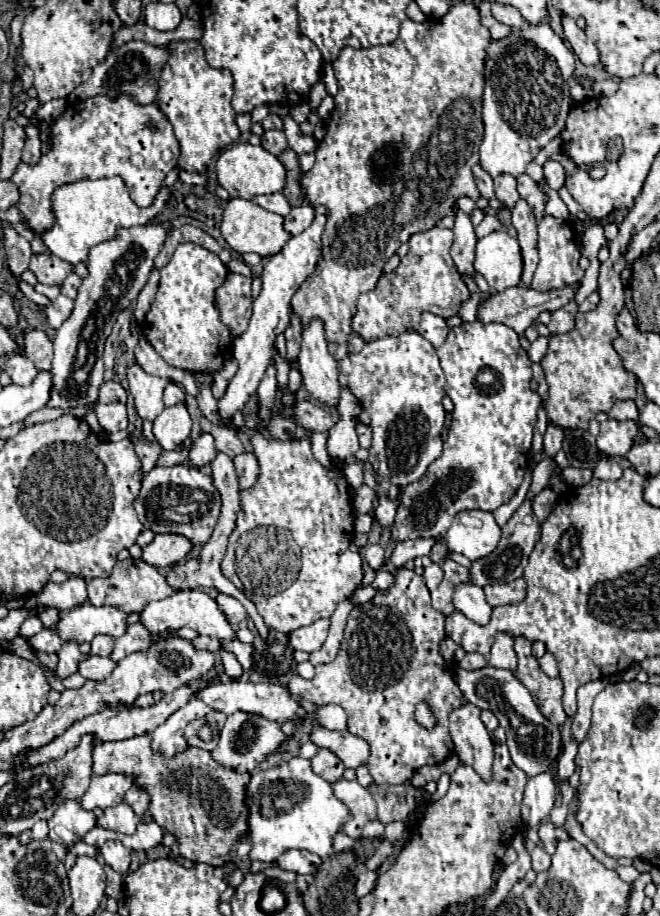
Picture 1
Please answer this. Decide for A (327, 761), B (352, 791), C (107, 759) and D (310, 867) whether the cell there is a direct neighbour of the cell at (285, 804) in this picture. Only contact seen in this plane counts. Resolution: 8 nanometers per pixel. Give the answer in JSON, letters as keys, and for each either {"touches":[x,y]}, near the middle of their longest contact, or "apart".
{"A":{"touches":[318,774]},"B":{"touches":[344,805]},"C":{"touches":[246,819]},"D":{"touches":[301,849]}}

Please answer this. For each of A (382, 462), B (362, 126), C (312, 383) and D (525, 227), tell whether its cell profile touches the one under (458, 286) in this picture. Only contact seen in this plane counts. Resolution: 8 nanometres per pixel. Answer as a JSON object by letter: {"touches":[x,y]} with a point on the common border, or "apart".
{"A":{"touches":[391,335]},"B":{"touches":[358,297]},"C":"apart","D":"apart"}

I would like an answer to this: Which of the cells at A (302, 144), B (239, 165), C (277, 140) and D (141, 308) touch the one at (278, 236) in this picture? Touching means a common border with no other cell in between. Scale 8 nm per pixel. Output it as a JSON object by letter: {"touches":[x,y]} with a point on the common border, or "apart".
{"A":"apart","B":{"touches":[240,198]},"C":"apart","D":"apart"}

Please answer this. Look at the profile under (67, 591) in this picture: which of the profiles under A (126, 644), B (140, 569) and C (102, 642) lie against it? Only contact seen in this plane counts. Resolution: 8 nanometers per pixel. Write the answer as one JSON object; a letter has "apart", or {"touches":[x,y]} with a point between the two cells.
{"A":"apart","B":{"touches":[87,590]},"C":"apart"}

